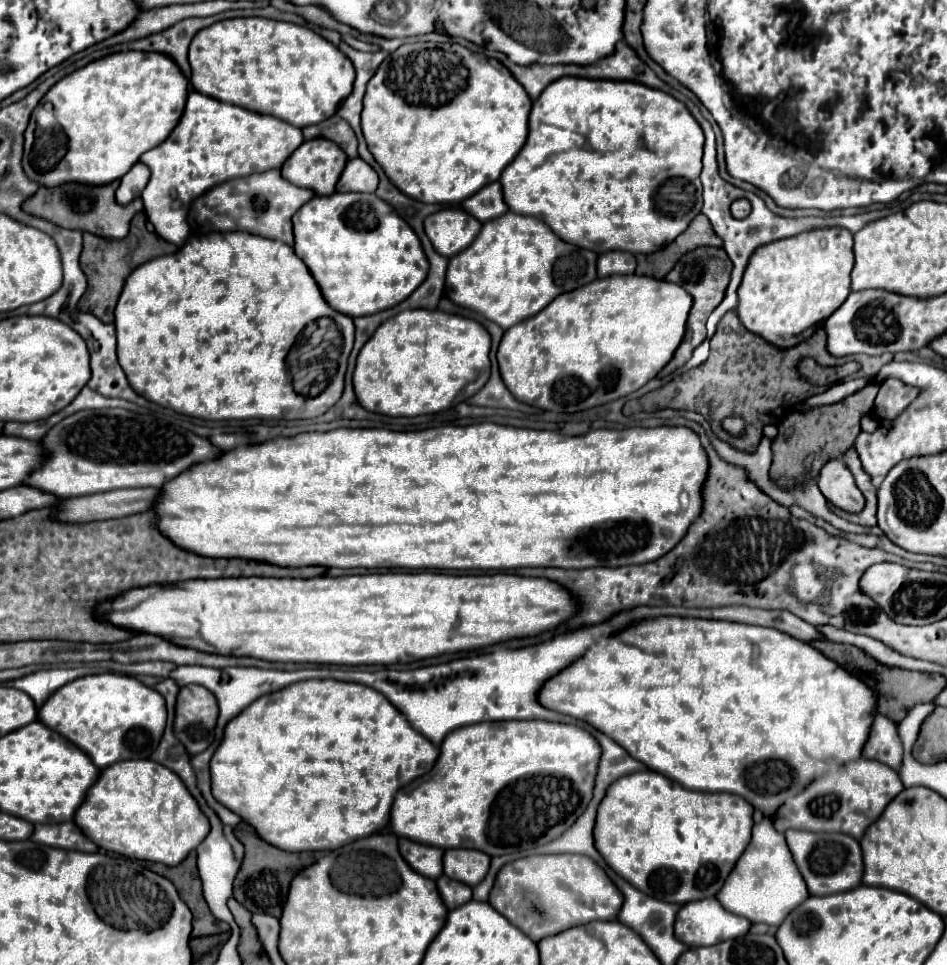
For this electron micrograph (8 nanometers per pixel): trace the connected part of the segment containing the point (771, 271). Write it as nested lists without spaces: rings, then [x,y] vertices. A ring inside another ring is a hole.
[[[815,228],[809,232],[801,232],[797,236],[789,236],[785,240],[775,240],[773,244],[763,244],[753,252],[749,264],[745,268],[745,276],[737,290],[739,304],[737,314],[743,326],[749,332],[763,336],[767,342],[787,348],[789,340],[797,340],[797,336],[821,324],[833,310],[837,310],[843,300],[849,296],[851,280],[849,272],[853,268],[853,236],[845,228]]]

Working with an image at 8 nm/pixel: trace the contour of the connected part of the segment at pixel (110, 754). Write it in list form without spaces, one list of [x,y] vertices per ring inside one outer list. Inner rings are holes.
[[[97,674],[73,680],[65,684],[65,688],[57,690],[57,694],[53,694],[49,702],[41,706],[39,720],[49,728],[53,728],[55,732],[61,732],[73,744],[77,744],[85,754],[89,754],[93,764],[97,764],[97,768],[103,770],[121,760],[149,758],[163,736],[167,724],[167,708],[165,708],[165,698],[157,690],[143,686],[133,676]]]

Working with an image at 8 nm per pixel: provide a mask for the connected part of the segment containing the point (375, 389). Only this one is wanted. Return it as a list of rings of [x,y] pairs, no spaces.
[[[415,308],[385,320],[357,356],[353,386],[363,408],[387,416],[421,416],[475,396],[489,380],[491,336],[471,318]]]

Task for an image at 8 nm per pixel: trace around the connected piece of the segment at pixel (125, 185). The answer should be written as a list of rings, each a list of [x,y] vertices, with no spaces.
[[[141,162],[133,164],[131,170],[129,170],[129,172],[121,178],[121,182],[119,182],[119,188],[117,188],[117,192],[115,192],[117,202],[119,202],[119,204],[131,202],[135,196],[141,194],[141,190],[143,190],[145,184],[147,184],[147,180],[149,180],[149,168],[145,168],[145,164],[141,164]]]

